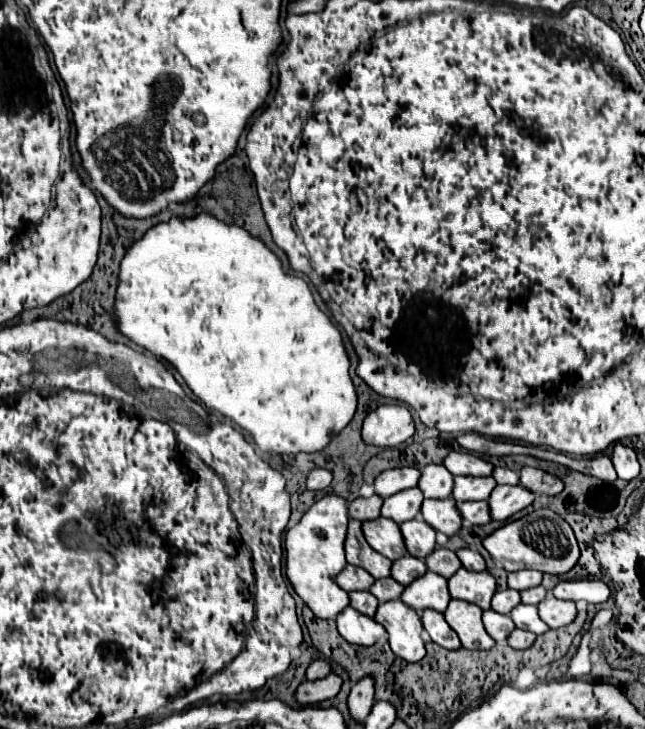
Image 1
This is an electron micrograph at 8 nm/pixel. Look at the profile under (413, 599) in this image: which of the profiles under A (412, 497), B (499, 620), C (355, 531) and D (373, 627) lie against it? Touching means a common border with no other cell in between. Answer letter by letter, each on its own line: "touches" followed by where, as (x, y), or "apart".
A: apart
B: apart
C: apart
D: apart

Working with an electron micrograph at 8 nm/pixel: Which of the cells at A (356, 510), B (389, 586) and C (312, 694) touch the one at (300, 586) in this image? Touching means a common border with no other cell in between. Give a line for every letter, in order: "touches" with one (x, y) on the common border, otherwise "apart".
A: touches (348, 510)
B: apart
C: apart

